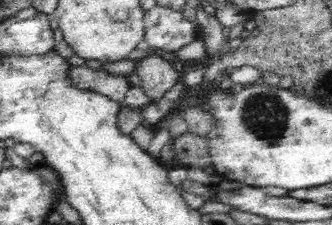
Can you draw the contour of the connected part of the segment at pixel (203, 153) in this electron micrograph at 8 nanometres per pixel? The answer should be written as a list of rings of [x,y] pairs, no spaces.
[[[183,133],[181,136],[177,136],[172,146],[174,160],[177,160],[179,164],[200,169],[212,166],[206,136]]]

